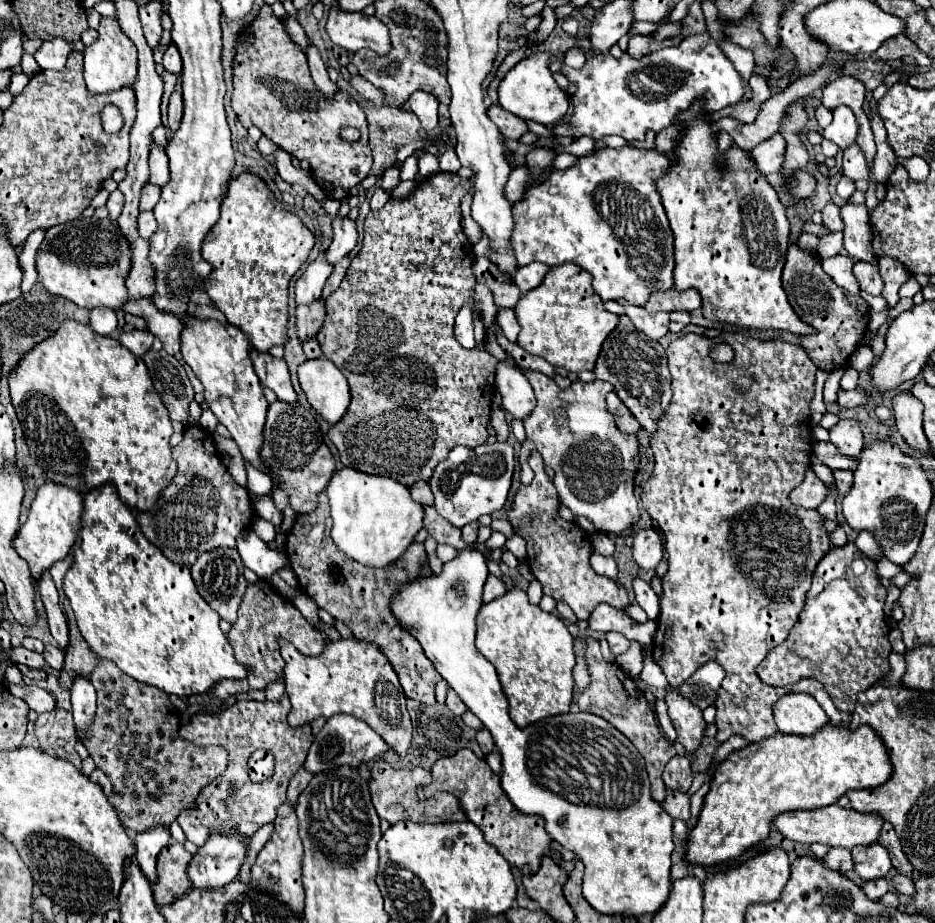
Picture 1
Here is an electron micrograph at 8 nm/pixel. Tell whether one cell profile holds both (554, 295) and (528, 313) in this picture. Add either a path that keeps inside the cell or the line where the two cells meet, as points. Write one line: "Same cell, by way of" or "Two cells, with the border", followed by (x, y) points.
Same cell, by way of (535, 294)

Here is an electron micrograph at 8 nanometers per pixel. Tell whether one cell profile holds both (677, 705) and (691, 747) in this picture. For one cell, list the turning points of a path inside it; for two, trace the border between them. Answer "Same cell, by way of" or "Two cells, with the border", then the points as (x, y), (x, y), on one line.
Same cell, by way of (685, 726)

